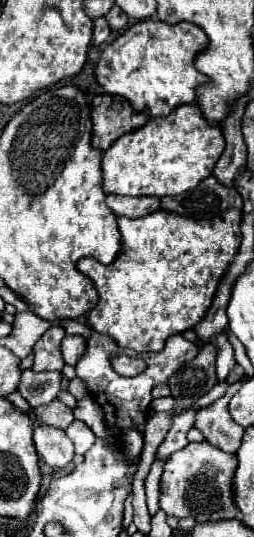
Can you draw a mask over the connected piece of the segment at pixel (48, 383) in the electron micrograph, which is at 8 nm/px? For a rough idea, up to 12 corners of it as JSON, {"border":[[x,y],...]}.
{"border":[[23,371],[17,391],[33,409],[61,391],[59,371]]}

